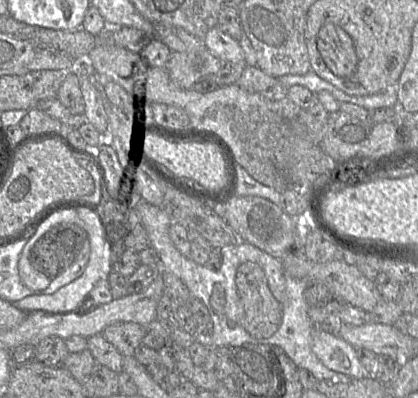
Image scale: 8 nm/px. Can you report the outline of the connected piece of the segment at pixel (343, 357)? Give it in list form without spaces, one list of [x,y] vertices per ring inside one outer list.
[[[314,329],[312,351],[328,369],[334,372],[353,379],[367,376],[358,359],[356,349],[338,334]]]

